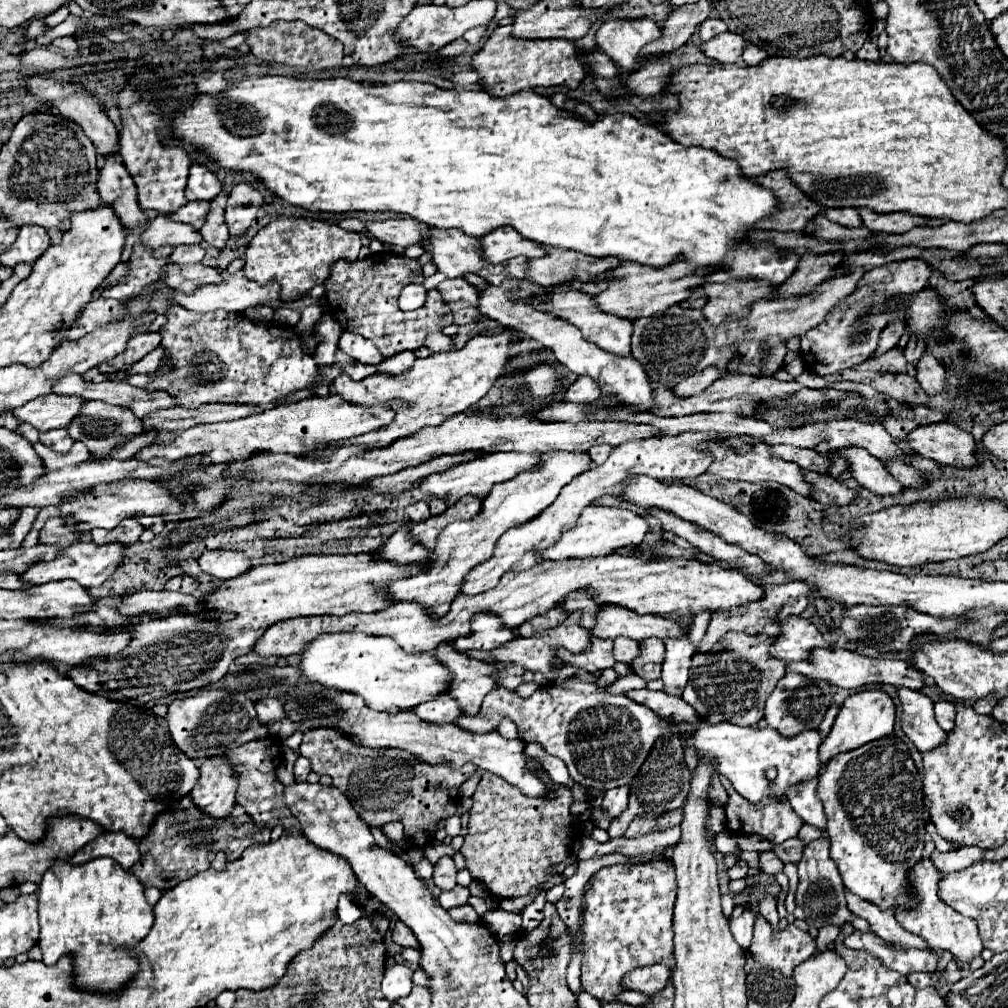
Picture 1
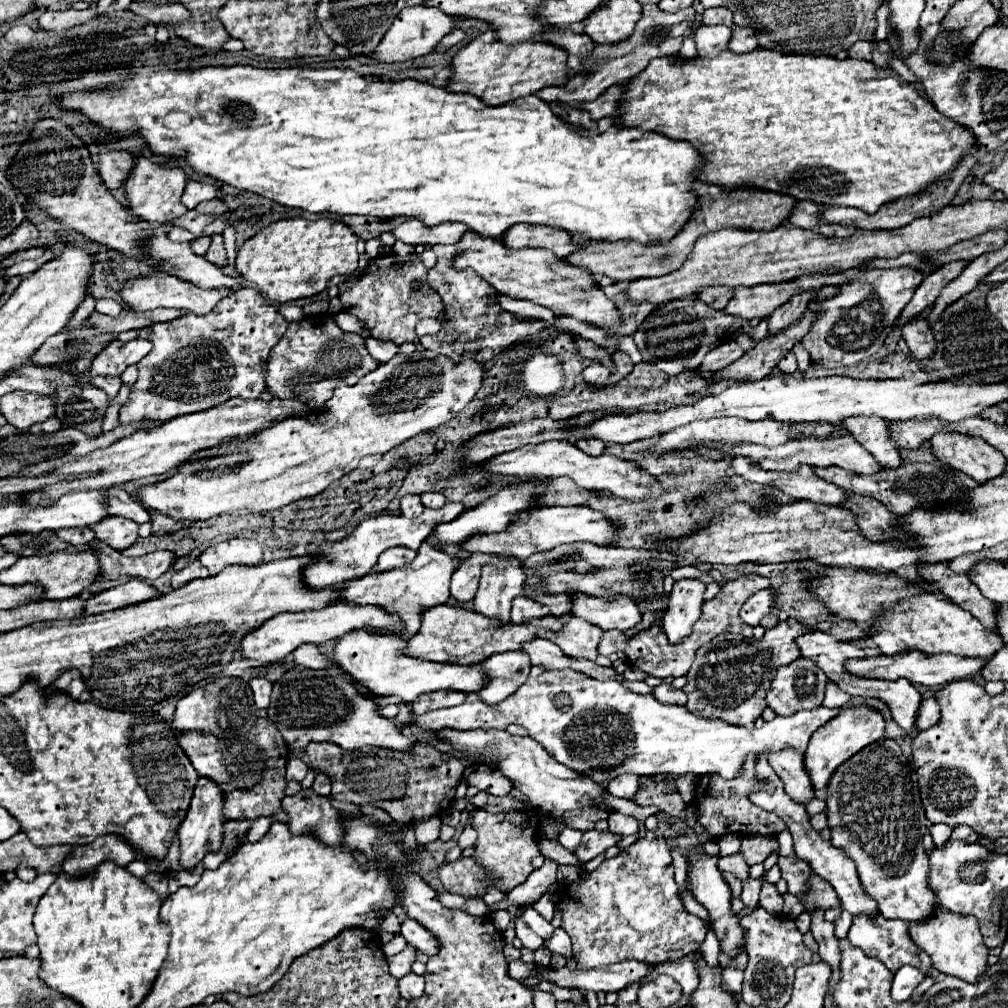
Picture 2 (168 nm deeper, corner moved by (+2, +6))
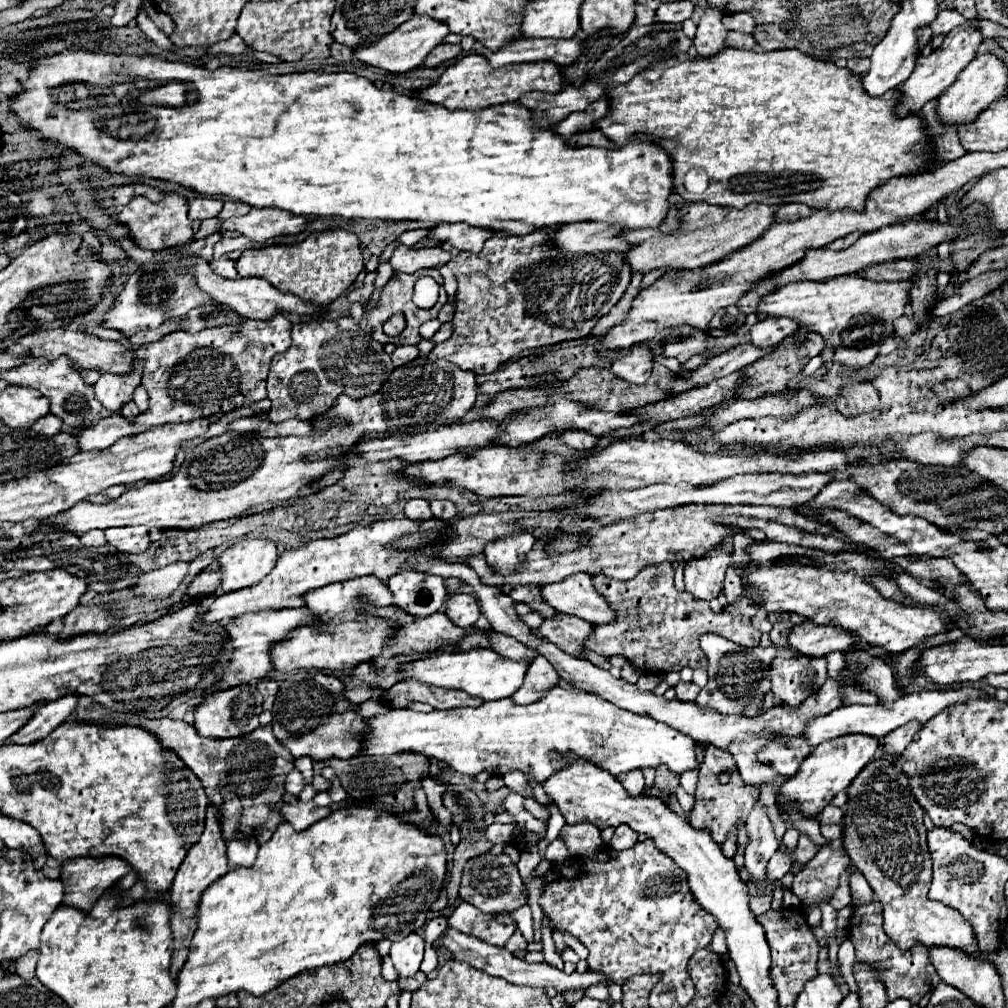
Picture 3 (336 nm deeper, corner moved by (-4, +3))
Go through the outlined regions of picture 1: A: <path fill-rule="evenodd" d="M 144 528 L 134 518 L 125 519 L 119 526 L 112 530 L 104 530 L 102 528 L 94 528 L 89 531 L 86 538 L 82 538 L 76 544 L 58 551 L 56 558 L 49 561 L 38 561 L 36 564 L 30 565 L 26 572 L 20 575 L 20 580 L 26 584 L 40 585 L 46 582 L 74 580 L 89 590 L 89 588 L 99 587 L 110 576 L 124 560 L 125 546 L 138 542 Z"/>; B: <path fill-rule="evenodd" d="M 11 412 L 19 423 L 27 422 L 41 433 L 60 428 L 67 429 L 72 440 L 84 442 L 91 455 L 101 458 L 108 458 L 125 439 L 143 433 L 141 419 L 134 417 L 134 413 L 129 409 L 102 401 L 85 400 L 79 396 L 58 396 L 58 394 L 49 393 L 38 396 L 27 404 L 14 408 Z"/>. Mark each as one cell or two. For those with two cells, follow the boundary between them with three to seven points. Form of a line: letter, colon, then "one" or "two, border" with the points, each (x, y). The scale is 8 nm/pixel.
A: two, border (86, 537), (98, 544), (116, 542), (124, 547)
B: two, border (83, 399), (79, 410), (69, 422), (67, 428)

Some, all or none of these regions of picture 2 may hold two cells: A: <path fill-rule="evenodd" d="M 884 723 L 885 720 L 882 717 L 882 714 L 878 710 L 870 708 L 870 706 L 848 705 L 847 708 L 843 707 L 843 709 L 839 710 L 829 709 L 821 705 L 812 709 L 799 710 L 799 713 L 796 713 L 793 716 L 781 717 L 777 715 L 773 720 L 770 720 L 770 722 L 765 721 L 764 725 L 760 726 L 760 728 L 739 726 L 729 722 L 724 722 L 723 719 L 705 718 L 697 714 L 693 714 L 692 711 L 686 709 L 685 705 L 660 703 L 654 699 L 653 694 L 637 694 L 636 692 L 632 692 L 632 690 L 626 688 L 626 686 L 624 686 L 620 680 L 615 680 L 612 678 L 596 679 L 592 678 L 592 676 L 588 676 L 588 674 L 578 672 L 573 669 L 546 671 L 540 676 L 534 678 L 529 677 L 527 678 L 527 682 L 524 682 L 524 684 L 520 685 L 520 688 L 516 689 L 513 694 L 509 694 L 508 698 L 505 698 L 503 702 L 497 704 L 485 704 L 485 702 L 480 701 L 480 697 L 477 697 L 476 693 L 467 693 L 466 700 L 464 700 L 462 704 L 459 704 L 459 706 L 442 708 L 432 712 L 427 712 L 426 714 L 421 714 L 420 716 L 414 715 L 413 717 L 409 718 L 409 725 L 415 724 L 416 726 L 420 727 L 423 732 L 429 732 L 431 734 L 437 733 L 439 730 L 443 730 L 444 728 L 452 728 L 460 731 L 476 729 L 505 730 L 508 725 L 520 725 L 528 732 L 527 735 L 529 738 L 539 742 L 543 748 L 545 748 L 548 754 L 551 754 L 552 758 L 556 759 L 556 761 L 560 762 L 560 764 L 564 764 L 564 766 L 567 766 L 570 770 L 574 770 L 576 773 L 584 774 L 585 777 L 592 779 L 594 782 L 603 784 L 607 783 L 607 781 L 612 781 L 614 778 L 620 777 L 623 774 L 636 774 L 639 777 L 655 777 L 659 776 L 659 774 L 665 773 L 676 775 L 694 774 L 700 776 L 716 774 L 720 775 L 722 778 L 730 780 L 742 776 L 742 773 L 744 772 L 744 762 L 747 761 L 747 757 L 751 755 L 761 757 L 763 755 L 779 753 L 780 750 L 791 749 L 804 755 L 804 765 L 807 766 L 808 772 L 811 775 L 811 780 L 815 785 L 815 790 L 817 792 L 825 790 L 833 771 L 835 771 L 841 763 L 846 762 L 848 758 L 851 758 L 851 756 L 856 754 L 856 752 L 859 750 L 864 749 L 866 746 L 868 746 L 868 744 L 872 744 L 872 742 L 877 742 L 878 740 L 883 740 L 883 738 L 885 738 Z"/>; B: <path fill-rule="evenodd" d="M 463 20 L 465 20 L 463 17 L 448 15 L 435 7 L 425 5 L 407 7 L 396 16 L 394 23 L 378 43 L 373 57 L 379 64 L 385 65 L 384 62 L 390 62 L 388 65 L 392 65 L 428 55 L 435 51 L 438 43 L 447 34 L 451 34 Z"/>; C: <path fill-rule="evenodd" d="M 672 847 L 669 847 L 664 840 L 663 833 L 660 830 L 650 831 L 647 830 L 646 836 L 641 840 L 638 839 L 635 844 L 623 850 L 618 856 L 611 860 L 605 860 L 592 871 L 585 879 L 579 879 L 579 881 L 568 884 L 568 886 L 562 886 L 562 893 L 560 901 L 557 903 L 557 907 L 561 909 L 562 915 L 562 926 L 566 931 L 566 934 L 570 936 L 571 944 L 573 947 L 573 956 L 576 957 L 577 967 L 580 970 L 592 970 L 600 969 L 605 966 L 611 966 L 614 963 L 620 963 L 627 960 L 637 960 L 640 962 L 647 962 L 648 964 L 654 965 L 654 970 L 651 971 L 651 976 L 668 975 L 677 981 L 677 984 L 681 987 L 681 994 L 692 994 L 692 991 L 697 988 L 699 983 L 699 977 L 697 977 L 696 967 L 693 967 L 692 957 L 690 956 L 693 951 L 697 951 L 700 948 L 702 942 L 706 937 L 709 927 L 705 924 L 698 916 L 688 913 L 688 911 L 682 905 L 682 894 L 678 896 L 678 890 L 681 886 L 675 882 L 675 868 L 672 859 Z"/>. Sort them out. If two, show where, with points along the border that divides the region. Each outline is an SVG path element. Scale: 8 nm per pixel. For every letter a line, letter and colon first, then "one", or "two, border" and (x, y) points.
A: two, border (840, 710), (809, 738), (804, 755)
B: one
C: two, border (689, 956), (684, 955), (674, 960), (663, 961), (654, 965)

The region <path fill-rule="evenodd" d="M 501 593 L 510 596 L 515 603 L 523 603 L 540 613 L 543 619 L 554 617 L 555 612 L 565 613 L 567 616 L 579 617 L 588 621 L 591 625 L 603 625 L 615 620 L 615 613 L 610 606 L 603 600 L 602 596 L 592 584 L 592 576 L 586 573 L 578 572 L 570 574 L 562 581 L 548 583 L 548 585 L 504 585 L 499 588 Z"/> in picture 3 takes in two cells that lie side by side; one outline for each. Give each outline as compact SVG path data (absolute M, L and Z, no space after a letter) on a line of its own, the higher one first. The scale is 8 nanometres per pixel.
M578 572L562 581L541 587L542 600L555 612L579 617L591 625L603 625L615 620L615 613L592 584L592 576Z
M504 585L499 588L501 593L510 596L515 603L523 603L540 613L543 619L554 617L555 610L542 600L541 588L537 585Z

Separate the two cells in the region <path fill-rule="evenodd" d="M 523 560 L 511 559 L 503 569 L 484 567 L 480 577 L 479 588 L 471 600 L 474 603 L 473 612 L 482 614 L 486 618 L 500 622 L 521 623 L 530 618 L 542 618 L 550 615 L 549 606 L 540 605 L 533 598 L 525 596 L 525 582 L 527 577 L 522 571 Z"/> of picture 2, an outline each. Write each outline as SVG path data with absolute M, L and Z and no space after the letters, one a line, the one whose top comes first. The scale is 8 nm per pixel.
M511 559L508 566L503 569L484 567L480 577L479 588L471 600L474 603L473 612L482 614L486 618L495 619L500 622L511 621L512 601L519 595L525 595L525 582L527 577L522 571L523 560Z
M519 595L512 601L511 622L514 624L530 618L542 618L548 615L550 615L549 606L540 605L540 602L535 602L533 598Z

